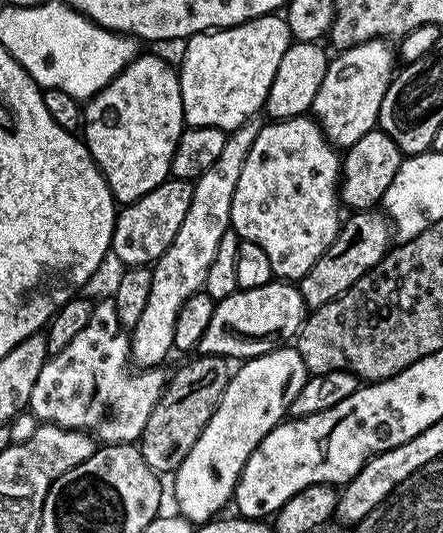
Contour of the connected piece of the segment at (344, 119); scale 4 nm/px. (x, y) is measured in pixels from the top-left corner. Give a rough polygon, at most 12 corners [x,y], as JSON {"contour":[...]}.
{"contour":[[384,40],[329,61],[311,113],[337,148],[377,129],[398,61]]}

